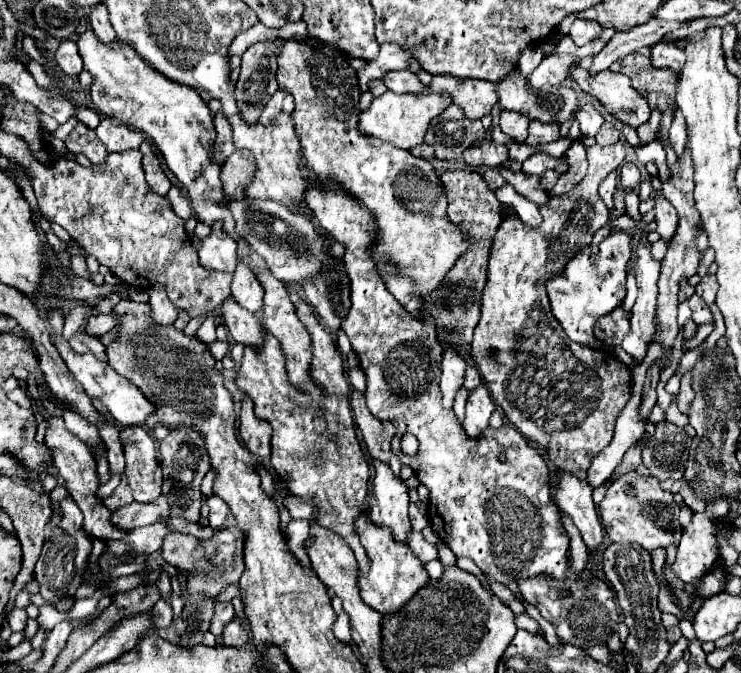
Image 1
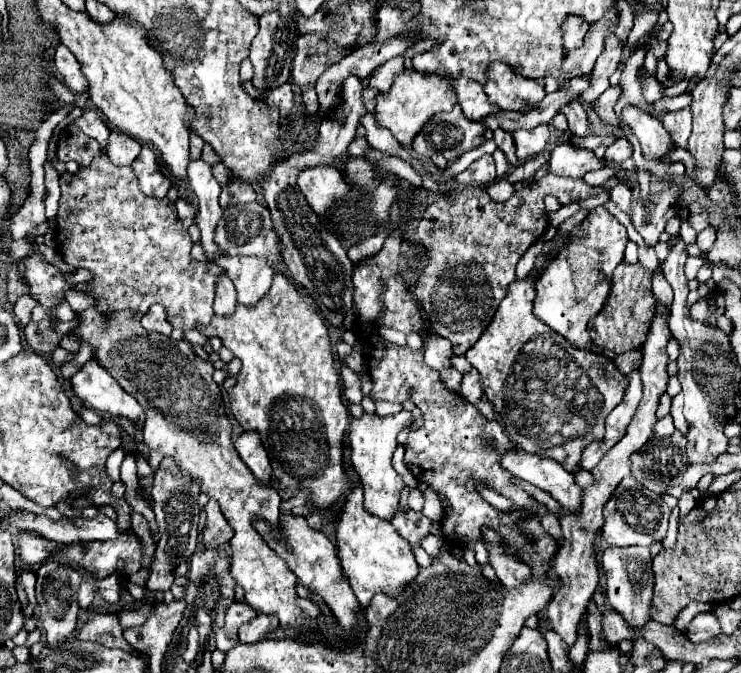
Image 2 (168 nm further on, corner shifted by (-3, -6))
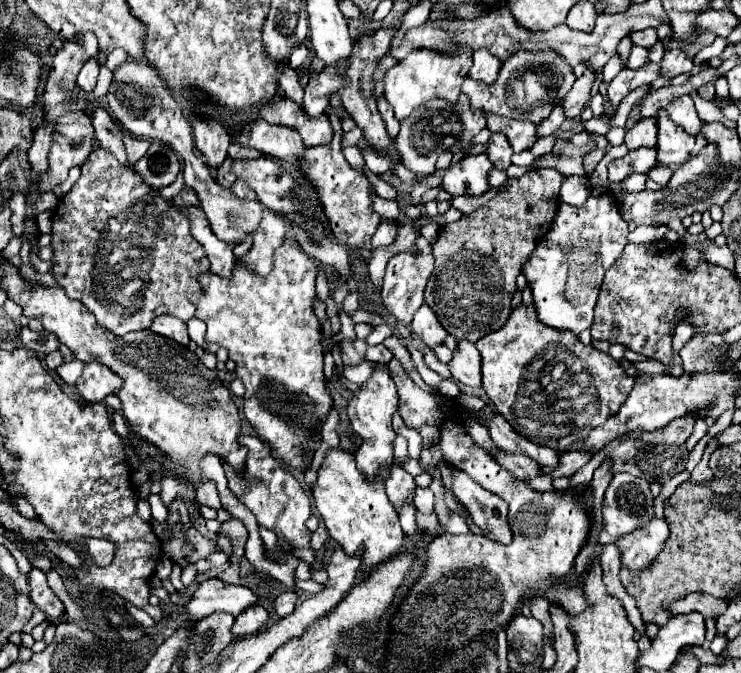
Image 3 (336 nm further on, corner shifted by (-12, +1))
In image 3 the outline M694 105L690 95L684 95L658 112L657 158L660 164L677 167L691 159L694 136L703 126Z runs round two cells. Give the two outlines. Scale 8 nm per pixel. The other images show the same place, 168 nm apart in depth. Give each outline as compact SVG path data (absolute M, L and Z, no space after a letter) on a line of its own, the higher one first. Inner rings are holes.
M690 95L679 96L665 107L673 123L682 127L689 135L696 136L701 132L703 122L700 120Z
M665 109L657 116L657 158L660 164L677 167L692 156L695 138L676 125Z

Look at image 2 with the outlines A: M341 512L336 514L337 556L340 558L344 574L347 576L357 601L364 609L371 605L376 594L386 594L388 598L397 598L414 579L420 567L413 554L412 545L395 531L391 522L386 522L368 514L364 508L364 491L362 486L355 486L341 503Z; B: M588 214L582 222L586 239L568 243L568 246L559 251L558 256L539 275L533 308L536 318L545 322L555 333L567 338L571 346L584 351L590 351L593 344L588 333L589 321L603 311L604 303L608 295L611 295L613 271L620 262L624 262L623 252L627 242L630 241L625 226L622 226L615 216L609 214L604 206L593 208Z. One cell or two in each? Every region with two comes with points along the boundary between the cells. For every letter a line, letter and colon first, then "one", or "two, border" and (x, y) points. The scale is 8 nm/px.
A: one
B: one

